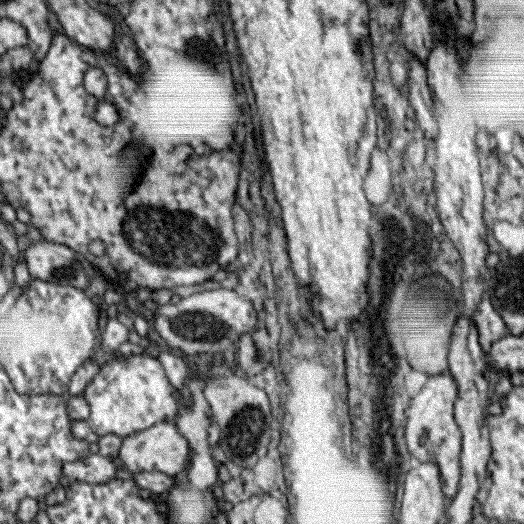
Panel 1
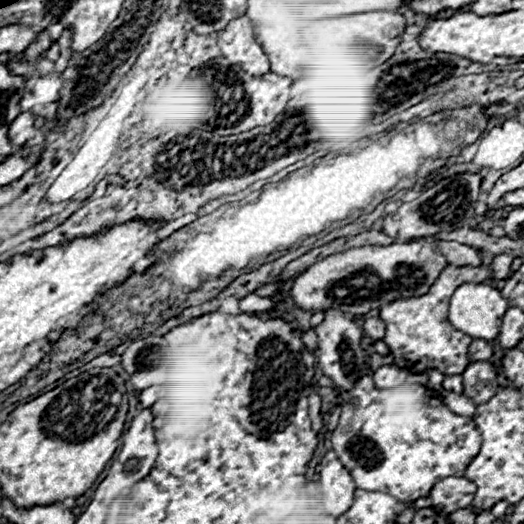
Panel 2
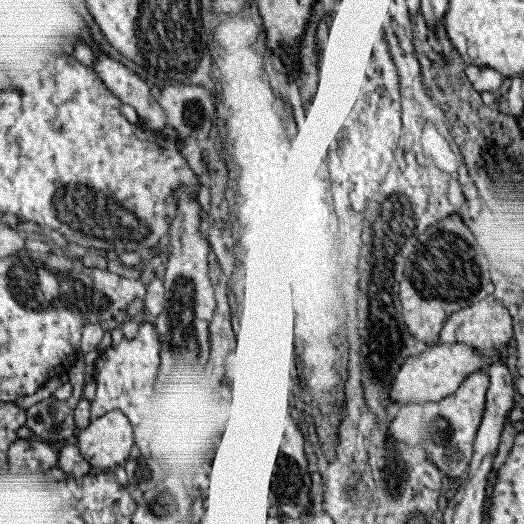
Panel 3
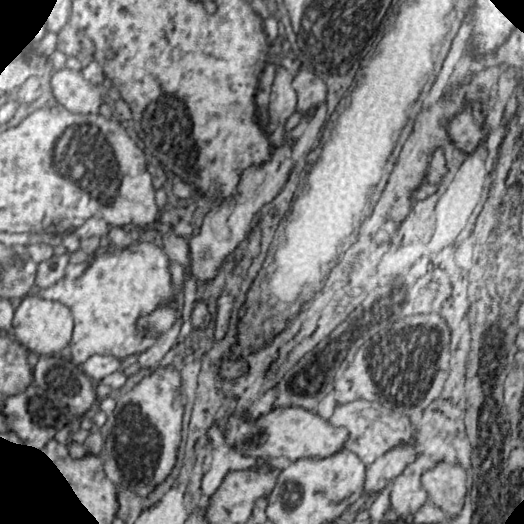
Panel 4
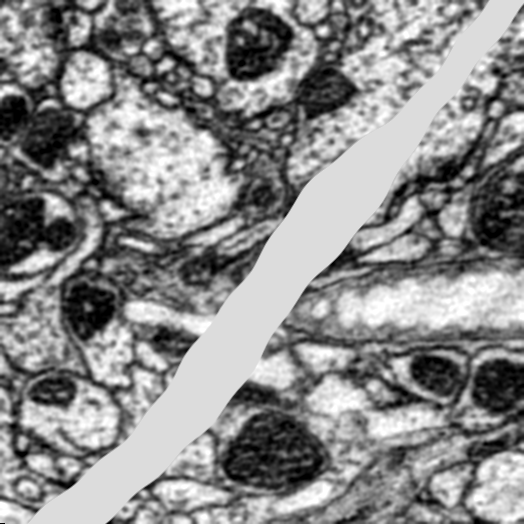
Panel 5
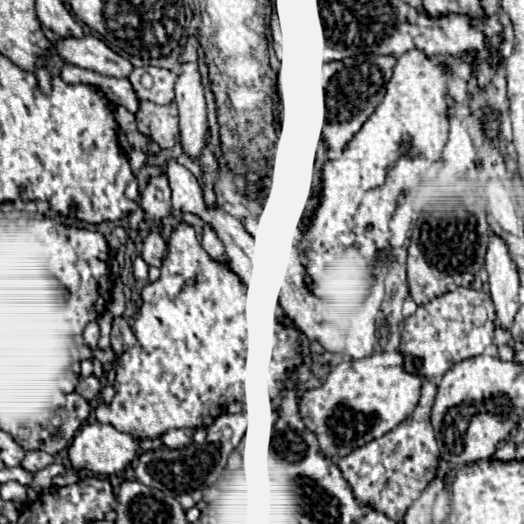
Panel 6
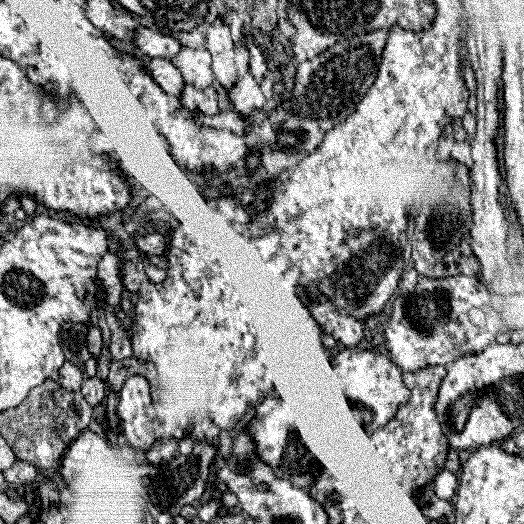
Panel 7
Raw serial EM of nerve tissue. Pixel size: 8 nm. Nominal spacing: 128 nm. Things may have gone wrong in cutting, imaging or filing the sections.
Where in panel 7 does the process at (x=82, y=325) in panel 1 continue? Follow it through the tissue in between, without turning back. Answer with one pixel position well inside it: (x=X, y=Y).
(x=11, y=320)

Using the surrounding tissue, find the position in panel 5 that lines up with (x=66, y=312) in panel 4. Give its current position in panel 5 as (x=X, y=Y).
(x=108, y=102)

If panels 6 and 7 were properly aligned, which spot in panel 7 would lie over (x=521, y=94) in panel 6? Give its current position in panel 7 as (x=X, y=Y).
(x=510, y=79)

